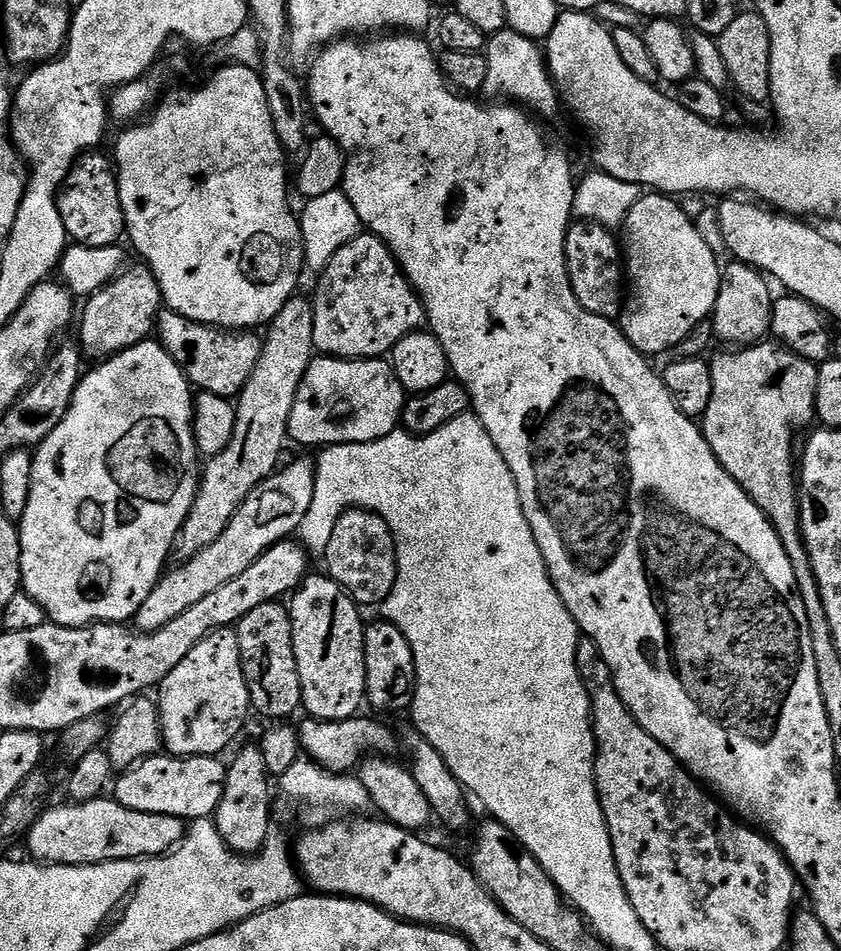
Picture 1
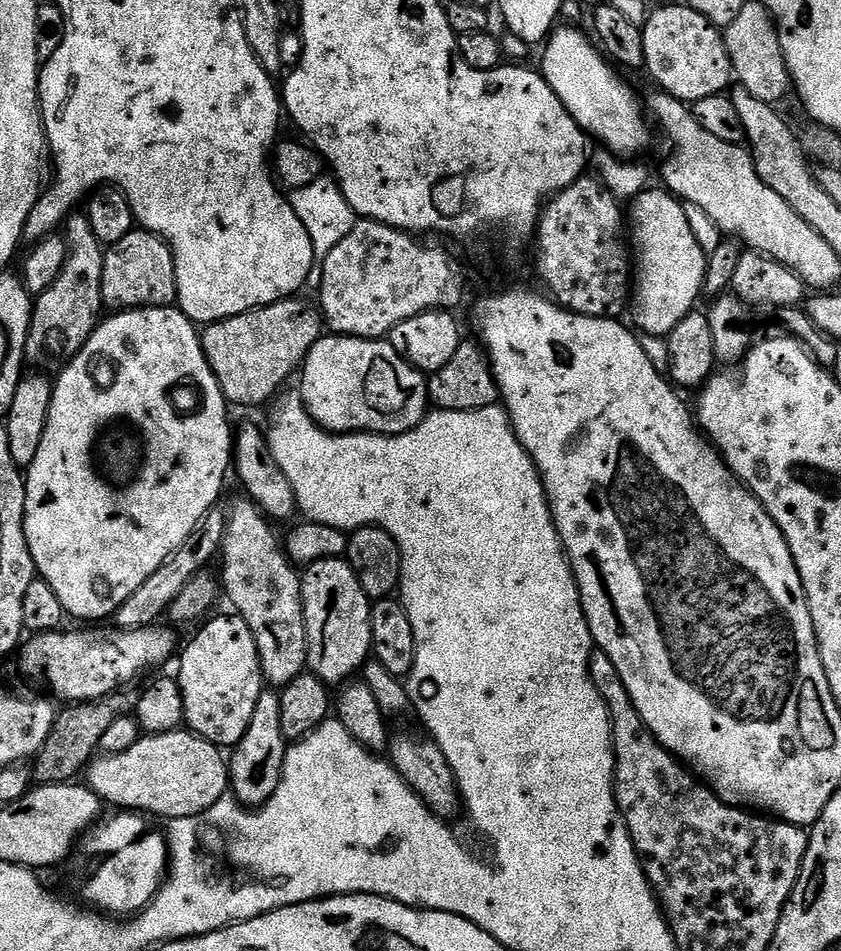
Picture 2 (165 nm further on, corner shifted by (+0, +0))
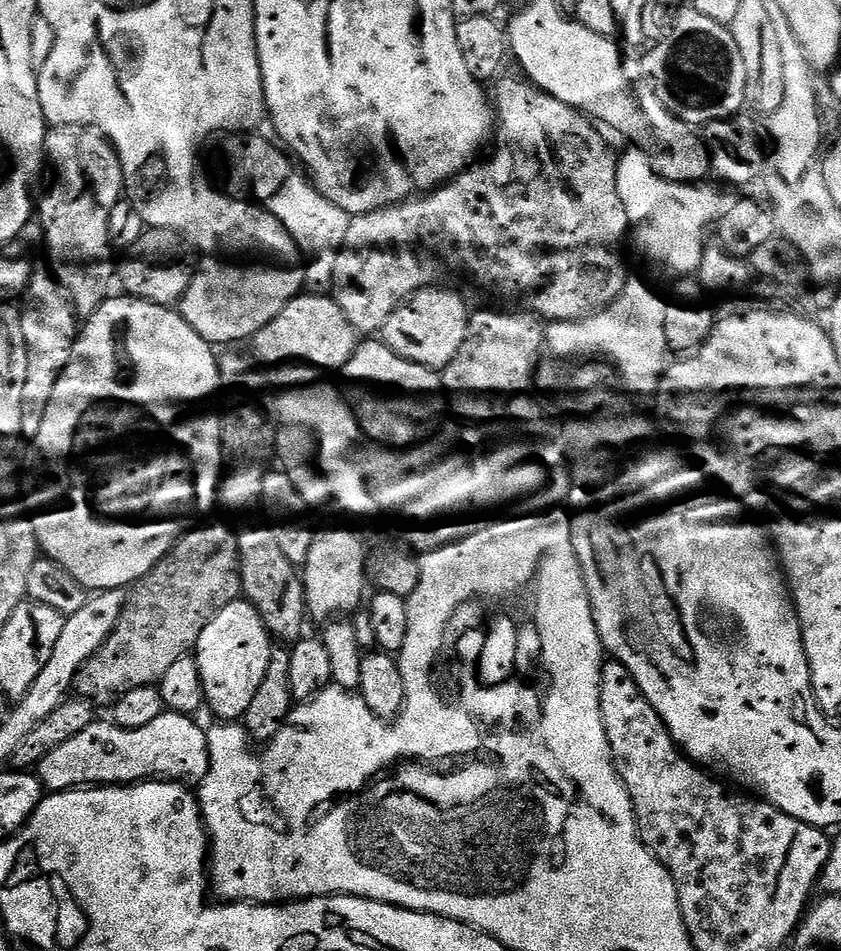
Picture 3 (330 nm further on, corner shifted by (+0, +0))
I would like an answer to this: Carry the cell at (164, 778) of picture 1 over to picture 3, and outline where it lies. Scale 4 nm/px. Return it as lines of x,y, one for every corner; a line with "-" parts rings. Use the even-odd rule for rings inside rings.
165,711
158,718
154,718
154,722
150,722
150,726
142,726
138,730
130,730
129,728
120,728
115,722
107,722
108,724
100,724
94,722
90,726
86,726
86,730
82,730
82,734
74,734
74,738
70,738
70,742
62,742
62,746
58,746
58,750
52,750
50,754
46,754
46,758
42,758
42,762
38,766
38,775
41,784
49,793
54,792
70,792
78,788
87,788
89,786
127,786
130,784
143,784
145,782
175,782
185,786
199,786
206,778
206,774
210,770
210,750
208,749
208,734
202,727
196,725
197,721
190,716
183,716
177,712

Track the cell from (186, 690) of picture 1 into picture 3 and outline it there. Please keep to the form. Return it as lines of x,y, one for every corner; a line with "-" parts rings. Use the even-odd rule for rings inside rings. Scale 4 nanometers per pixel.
241,598
235,600
198,638
194,649
198,674
202,678
202,690
207,711
216,715
220,722
236,722
250,710
262,678
266,678
266,666
274,651
272,635
266,630
262,618
254,606

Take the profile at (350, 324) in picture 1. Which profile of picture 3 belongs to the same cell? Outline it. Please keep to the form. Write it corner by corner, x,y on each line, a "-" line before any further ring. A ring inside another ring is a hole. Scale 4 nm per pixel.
507,76
495,81
497,84
494,104
498,109
498,119
494,129
496,149
493,150
489,160
481,159
473,163
431,194
417,194
410,200
402,201
401,204
373,208
360,216
351,217
345,241
342,242
337,254
330,292
350,318
357,333
379,333
384,327
386,318
390,318
390,314
394,314
394,310
398,310
409,296
413,296
421,288
434,288
445,282
452,282
452,279
465,280
476,288
485,288
492,296
505,296
508,300
525,300
528,303
525,305
531,311
548,322
576,320
581,316
588,316
591,312
599,312
601,308
613,304
628,285
630,273
628,273
628,260
624,257
624,243
630,240
630,228
628,232
630,217
622,202
622,194
618,194
617,153
612,153
607,138
599,132
601,129
579,108
571,108
566,106
566,102
558,102
558,98
554,98
543,88
536,87
527,79
515,80
514,77

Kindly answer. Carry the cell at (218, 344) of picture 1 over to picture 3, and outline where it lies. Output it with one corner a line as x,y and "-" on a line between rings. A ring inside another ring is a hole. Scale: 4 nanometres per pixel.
296,294
251,337
250,352
261,365
284,368
285,385
303,386
323,381
327,372
339,373
357,343
357,330
335,298
328,294

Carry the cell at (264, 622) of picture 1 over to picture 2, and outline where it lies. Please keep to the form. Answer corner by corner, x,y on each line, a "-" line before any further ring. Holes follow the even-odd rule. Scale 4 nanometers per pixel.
240,494
240,497
232,504
232,509
227,509
226,523
224,525
224,547
222,549
222,561
224,560
224,580
222,576
222,592
228,595
228,600
233,604
235,611
250,626
250,634
254,634
254,646
258,646
258,658
260,659
260,672
264,675
265,681
273,689
283,690
288,684
294,682
296,678
306,672
308,667
308,643
306,642
306,622
304,621
304,603
302,602
302,586
300,585
302,576
288,559
285,545
278,537
272,533
273,525
267,516
260,511
254,501
248,499
247,495

